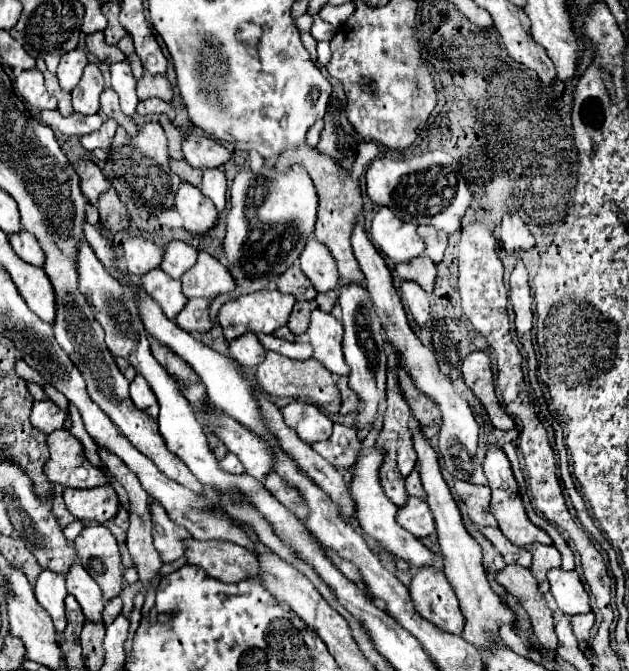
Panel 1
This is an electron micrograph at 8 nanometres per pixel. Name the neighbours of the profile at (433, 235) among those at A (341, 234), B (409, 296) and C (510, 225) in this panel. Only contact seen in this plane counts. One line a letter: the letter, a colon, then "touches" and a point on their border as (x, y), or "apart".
A: apart
B: apart
C: apart

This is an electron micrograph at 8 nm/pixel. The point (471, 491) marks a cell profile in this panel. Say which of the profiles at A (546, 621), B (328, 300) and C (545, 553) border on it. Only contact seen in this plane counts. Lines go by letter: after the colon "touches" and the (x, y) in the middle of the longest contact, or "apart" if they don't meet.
A: apart
B: apart
C: apart

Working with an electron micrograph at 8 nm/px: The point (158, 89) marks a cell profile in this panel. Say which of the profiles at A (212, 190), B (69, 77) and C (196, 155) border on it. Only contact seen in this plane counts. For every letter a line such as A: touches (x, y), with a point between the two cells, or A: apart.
A: apart
B: apart
C: apart

